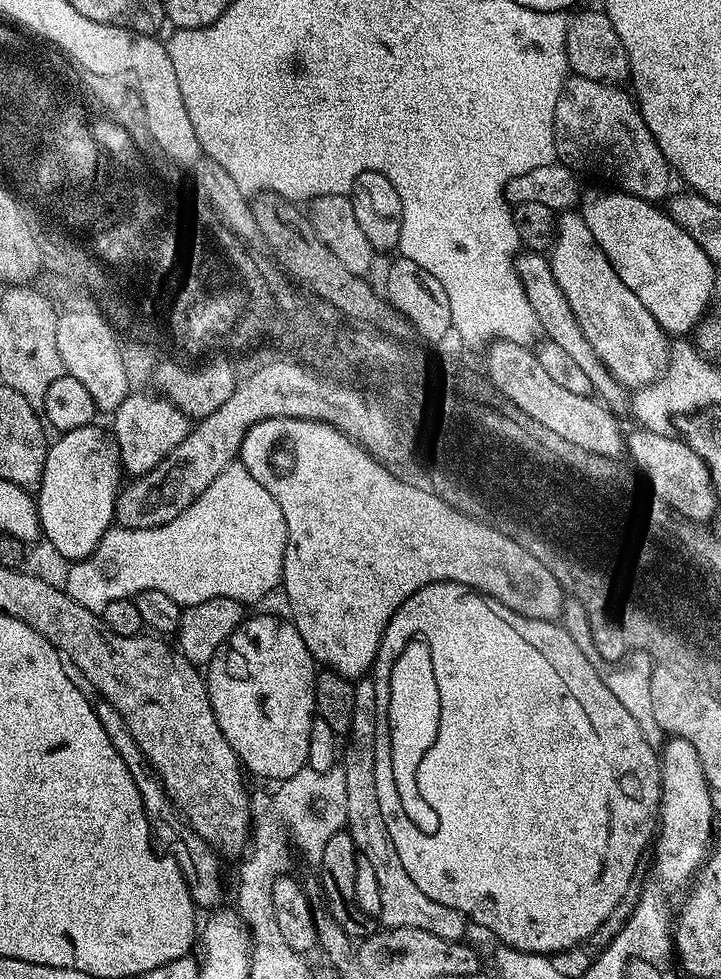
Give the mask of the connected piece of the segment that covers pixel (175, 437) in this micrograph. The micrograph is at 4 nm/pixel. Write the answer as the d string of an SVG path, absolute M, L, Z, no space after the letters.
M129 391L128 397L116 407L111 417L110 432L120 452L120 467L132 478L154 470L154 466L158 466L158 462L162 462L162 458L166 458L170 450L186 438L190 427L190 418L178 410L178 406L164 396L149 392Z

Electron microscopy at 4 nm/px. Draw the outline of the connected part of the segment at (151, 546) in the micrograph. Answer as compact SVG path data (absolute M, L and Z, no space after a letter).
M234 462L178 518L153 528L112 526L87 559L77 560L69 567L64 588L78 606L86 606L86 610L97 614L109 602L135 598L146 590L162 590L162 594L170 594L184 608L210 598L234 598L242 605L251 606L255 600L281 587L285 554L286 518L282 518L278 502L274 502L270 490L260 485L244 464Z

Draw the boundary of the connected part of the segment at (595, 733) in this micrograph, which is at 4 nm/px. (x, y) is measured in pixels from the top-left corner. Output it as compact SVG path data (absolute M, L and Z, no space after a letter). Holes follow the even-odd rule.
M447 580L441 584L426 586L422 590L418 590L410 598L406 598L406 602L402 602L402 606L390 618L390 622L382 634L382 642L378 646L376 663L370 669L371 679L376 682L376 712L384 712L384 720L376 720L376 765L374 766L374 778L378 786L378 806L382 806L382 822L386 822L386 830L390 831L392 829L392 776L398 778L398 786L400 786L400 794L402 794L406 810L410 812L410 816L416 822L420 822L420 826L426 832L436 830L438 818L436 818L436 812L432 808L440 808L440 832L432 832L432 840L424 840L422 838L418 842L397 842L396 850L398 858L402 860L402 866L406 869L406 874L410 874L410 879L417 884L418 890L427 892L430 898L442 902L442 906L450 906L454 910L458 910L465 918L469 918L471 921L473 919L488 932L500 932L499 943L501 945L517 948L523 952L538 952L541 954L560 954L576 944L583 943L613 913L614 906L622 901L622 896L626 894L626 890L632 880L637 879L638 873L636 873L636 867L640 864L640 851L647 844L649 847L653 843L654 833L658 828L657 813L660 810L660 757L657 749L651 748L646 739L642 738L642 732L635 722L633 715L618 702L617 698L614 698L614 694L607 688L602 676L594 672L594 663L590 656L588 660L587 654L580 649L579 642L566 629L559 628L558 625L559 623L551 620L526 618L522 614L502 606L496 600L491 600L488 596L482 595L481 592L476 592L464 584L455 584ZM426 800L432 800L432 808L426 804Z

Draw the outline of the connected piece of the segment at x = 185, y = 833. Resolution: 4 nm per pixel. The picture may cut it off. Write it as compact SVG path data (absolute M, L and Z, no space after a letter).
M97 699L94 707L98 714L98 722L102 722L114 750L118 750L118 754L122 754L122 762L126 762L126 770L130 774L130 778L134 778L134 786L138 786L138 794L142 794L142 806L146 810L148 827L152 829L153 837L167 855L175 856L176 864L184 875L188 892L197 909L204 910L204 908L214 907L224 896L224 880L220 877L221 857L217 855L212 845L206 843L188 825L188 821L180 815L176 805L168 797L168 791L164 788L159 774L146 758L146 754L142 754L142 746L138 746L138 742L134 742L134 734L130 734L122 714L118 714L118 710L114 710L114 706L110 706L110 702L105 700Z

